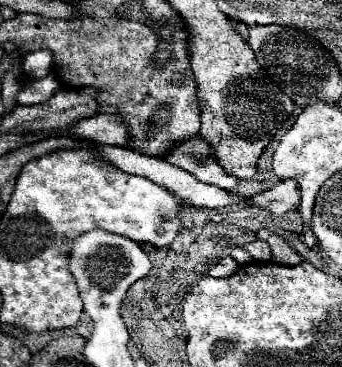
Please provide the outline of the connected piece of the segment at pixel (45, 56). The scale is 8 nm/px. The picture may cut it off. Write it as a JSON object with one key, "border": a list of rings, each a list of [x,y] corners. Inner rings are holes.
{"border":[[[36,50],[24,56],[24,72],[32,78],[48,76],[52,70],[52,52],[50,50]]]}

